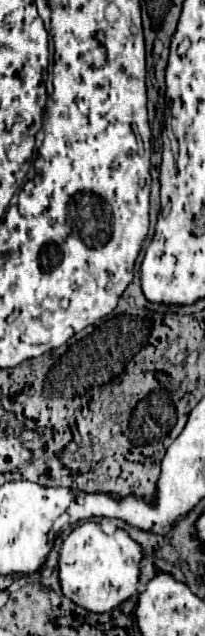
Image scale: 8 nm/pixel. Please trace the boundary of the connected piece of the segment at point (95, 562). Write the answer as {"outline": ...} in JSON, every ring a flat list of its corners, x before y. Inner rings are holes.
{"outline":[[87,521,73,529,73,533,63,541,59,555,59,579,63,595,73,603,85,607,93,613,105,613,121,605,137,589,139,581,139,561,143,547,135,543,123,529,117,529,115,535,105,535,101,527,93,521]]}

